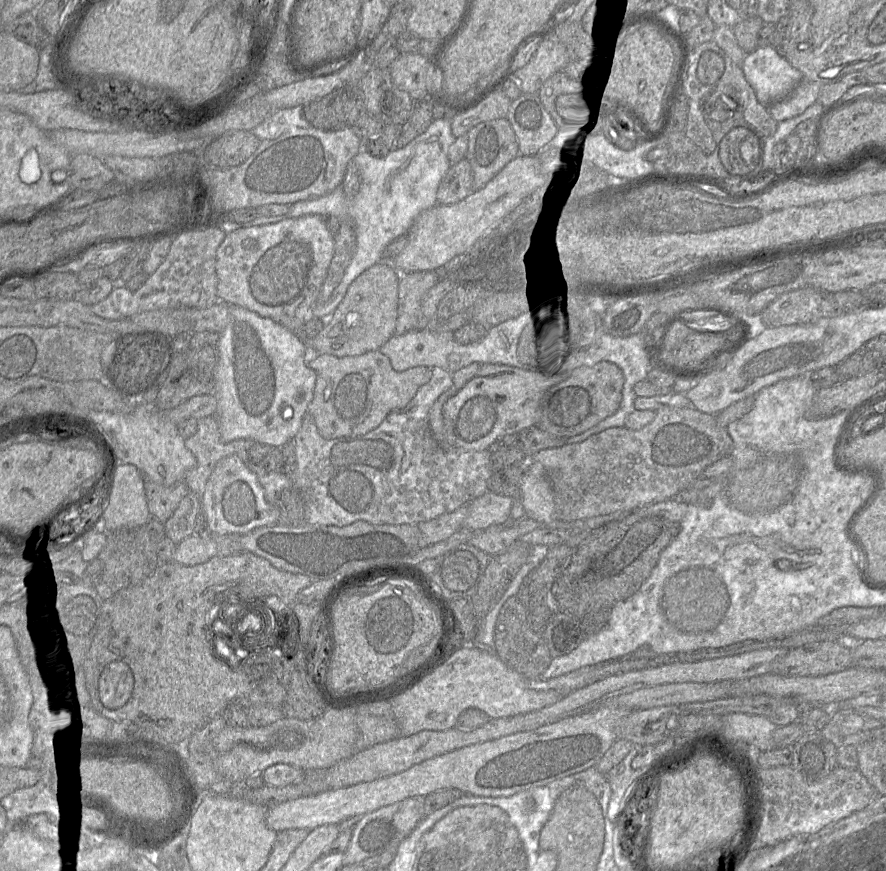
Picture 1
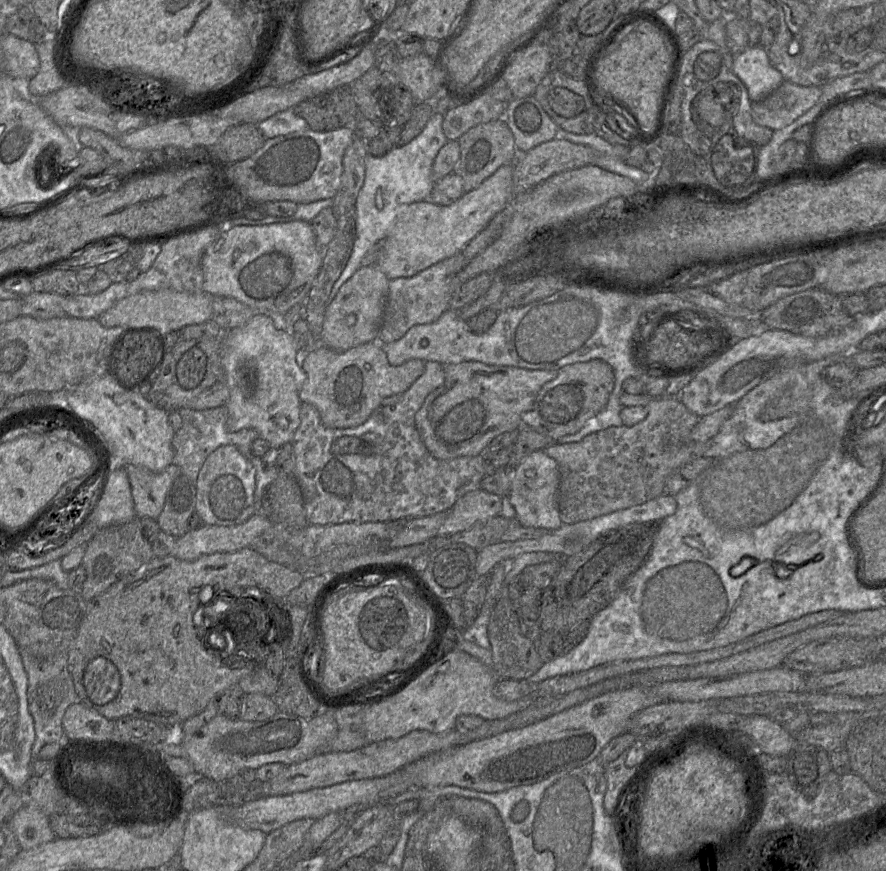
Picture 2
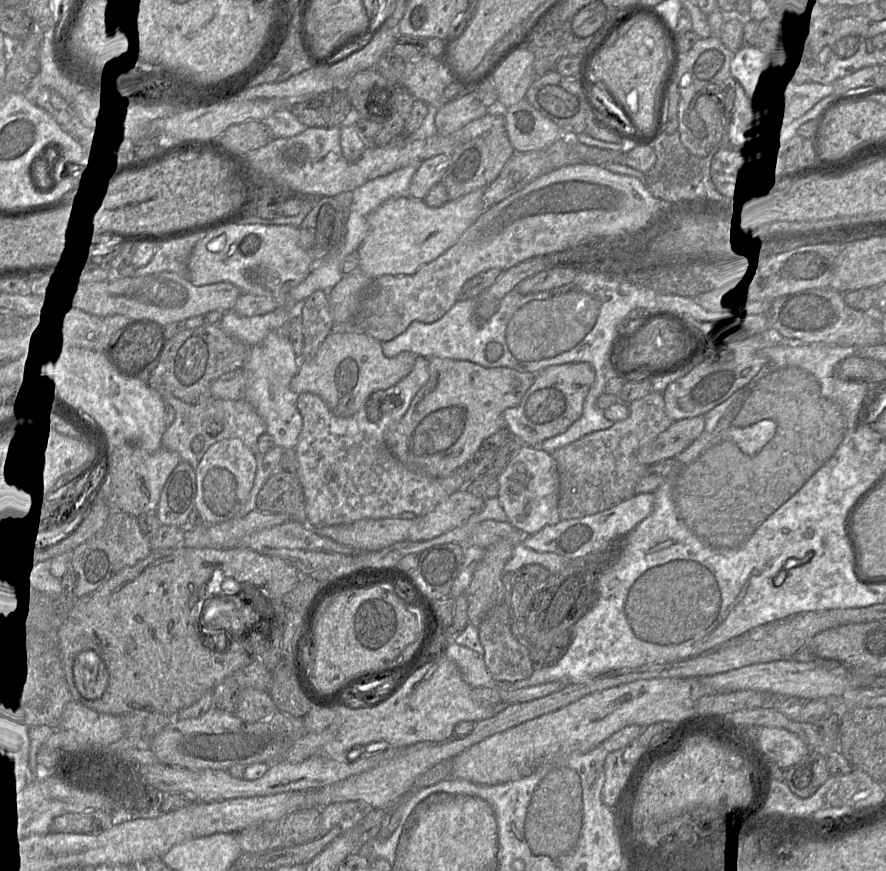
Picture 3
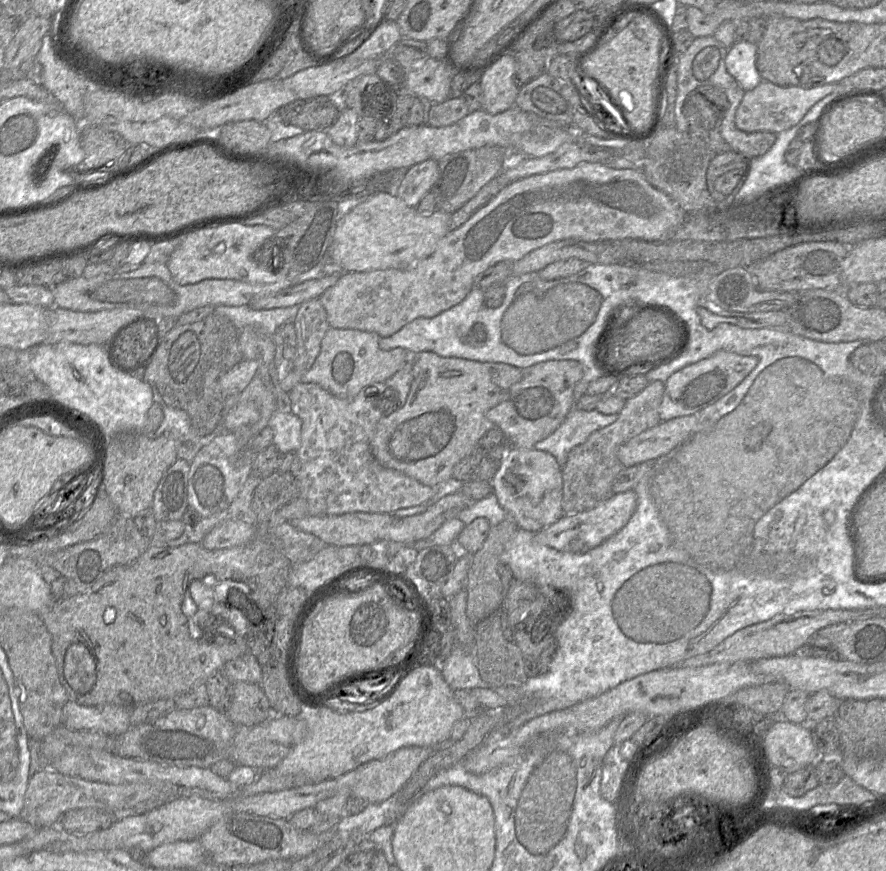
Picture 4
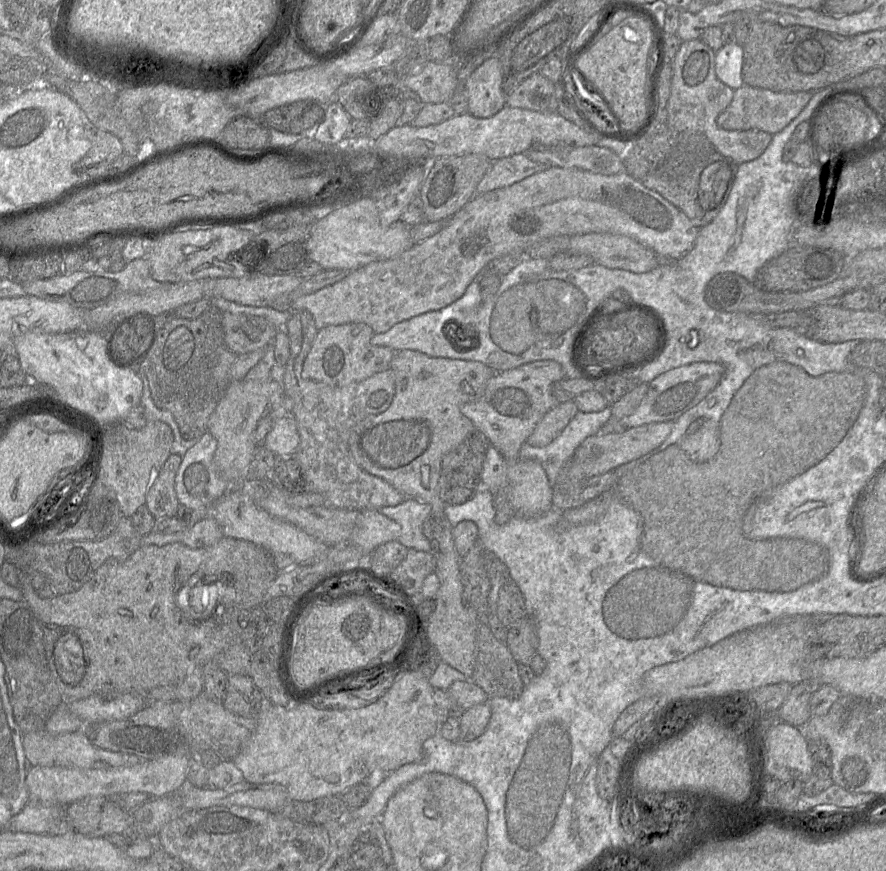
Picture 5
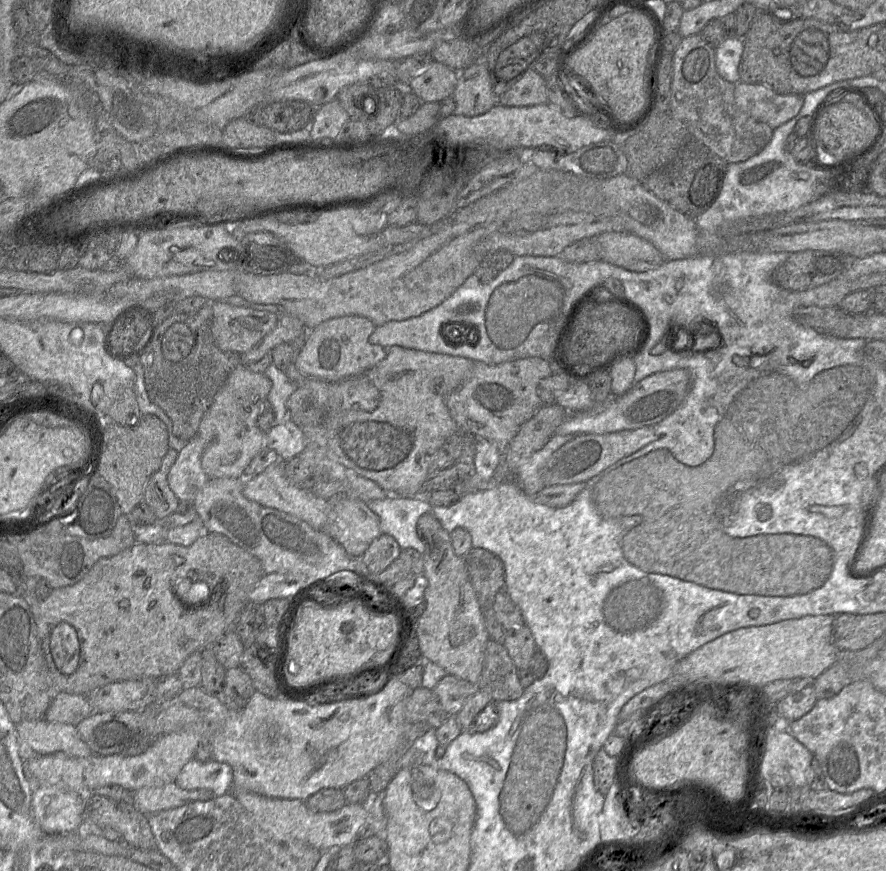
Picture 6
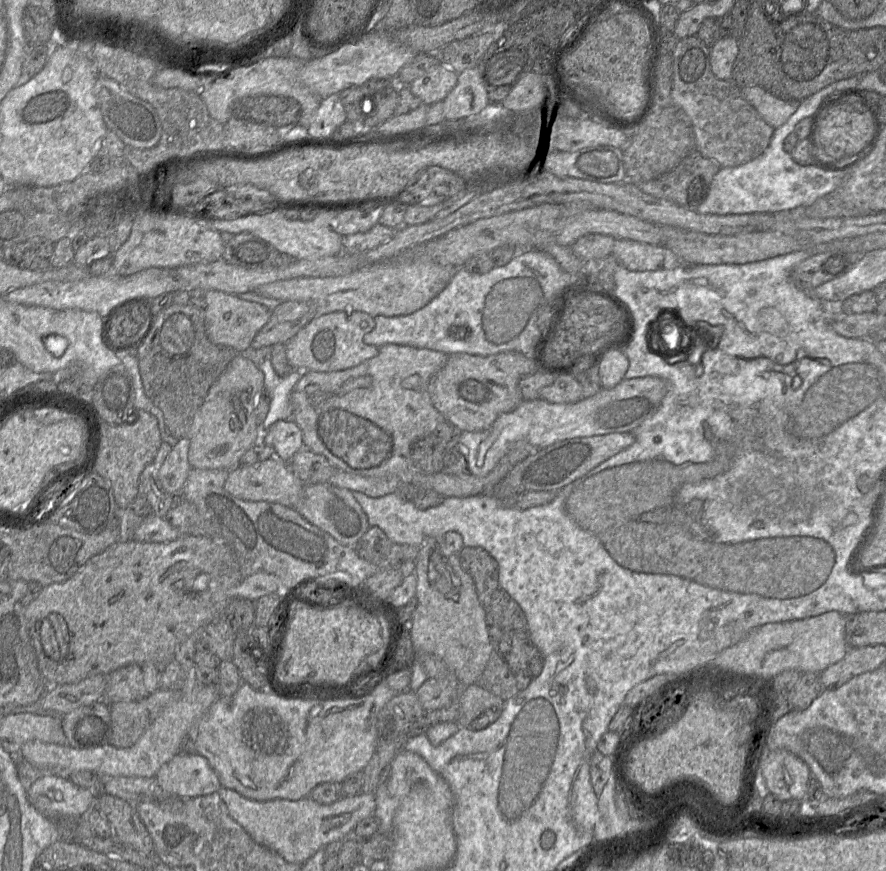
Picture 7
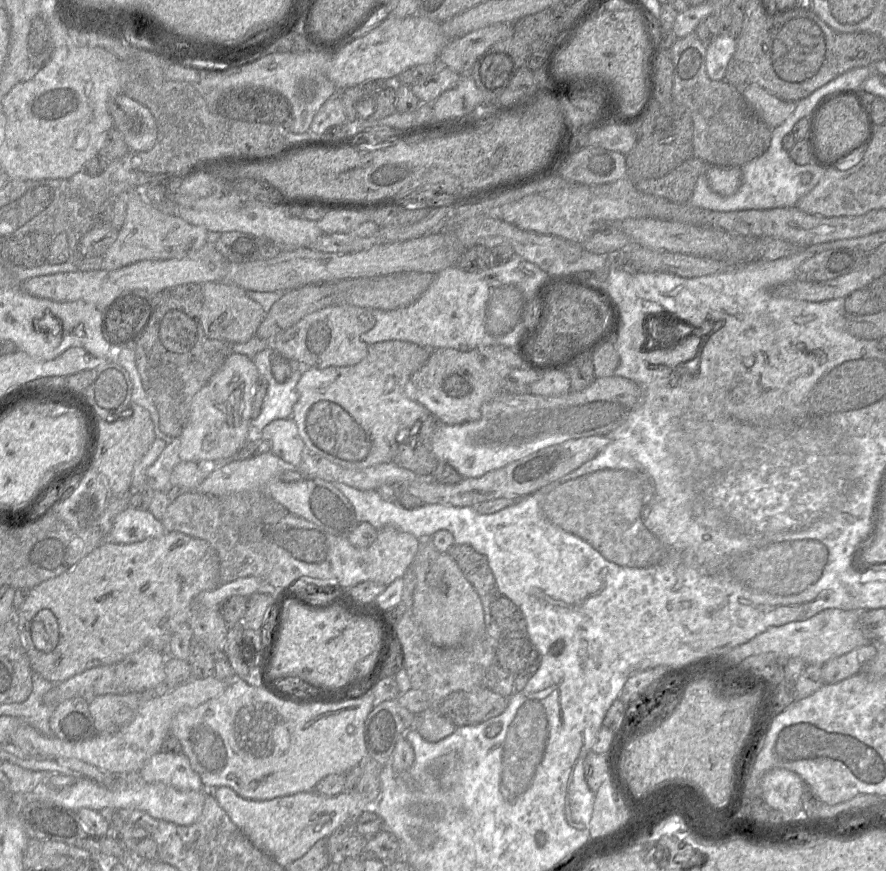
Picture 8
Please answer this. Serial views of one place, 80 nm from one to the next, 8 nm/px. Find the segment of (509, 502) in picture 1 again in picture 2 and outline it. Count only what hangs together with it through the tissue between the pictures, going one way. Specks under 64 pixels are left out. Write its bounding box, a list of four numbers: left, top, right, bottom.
[437,489,503,536]

